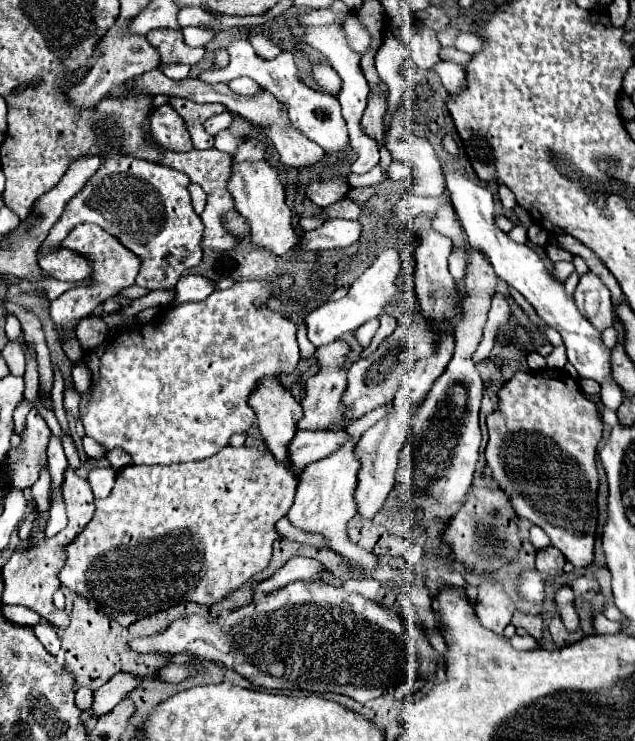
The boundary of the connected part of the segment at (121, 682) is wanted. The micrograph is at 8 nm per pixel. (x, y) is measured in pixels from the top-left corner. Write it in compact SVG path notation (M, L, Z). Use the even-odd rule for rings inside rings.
M131 673L113 675L103 687L99 687L95 691L91 711L97 715L105 715L107 711L111 711L117 703L121 703L121 699L125 699L139 685L141 685L141 679L137 675L131 675Z

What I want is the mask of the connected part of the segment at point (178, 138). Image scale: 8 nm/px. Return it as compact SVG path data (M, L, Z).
M161 105L151 115L151 137L159 149L171 149L171 151L193 149L185 121L171 105Z

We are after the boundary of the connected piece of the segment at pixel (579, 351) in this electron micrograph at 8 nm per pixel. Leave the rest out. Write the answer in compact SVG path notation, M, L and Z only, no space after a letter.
M447 167L447 189L451 191L453 209L459 215L459 221L469 237L469 245L477 247L495 267L495 273L513 289L517 289L537 311L537 315L551 327L555 327L563 343L567 345L567 361L575 367L579 377L595 379L597 383L611 379L611 351L603 345L601 333L577 311L575 299L567 297L563 291L563 283L557 281L551 271L543 265L543 261L537 257L537 253L527 245L517 245L511 241L503 231L495 227L495 197L489 189L483 189L475 185L473 181L465 179L459 171Z

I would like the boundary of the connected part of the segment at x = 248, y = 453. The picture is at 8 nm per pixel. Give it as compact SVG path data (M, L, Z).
M227 445L223 451L219 451L211 459L201 459L201 461L193 461L193 463L171 463L171 465L151 465L151 467L147 467L147 465L129 465L129 467L123 467L117 473L117 481L115 481L115 487L113 487L111 495L107 499L97 499L95 501L97 511L95 511L93 519L77 535L75 541L67 543L67 559L65 559L65 565L61 567L61 571L59 571L59 581L61 581L61 585L69 587L71 591L79 593L81 597L95 599L95 603L109 617L113 617L115 621L119 621L125 627L133 625L135 621L139 621L147 615L159 613L159 611L163 611L171 605L185 603L185 601L193 601L193 603L209 607L209 605L221 601L225 595L229 595L235 589L249 583L259 571L263 571L269 565L271 545L279 537L277 531L275 531L275 523L277 523L277 519L287 515L289 507L293 505L295 487L297 487L297 479L289 471L289 467L283 467L283 463L275 463L275 457L269 455L267 451L251 449L251 447L235 449L235 447Z

